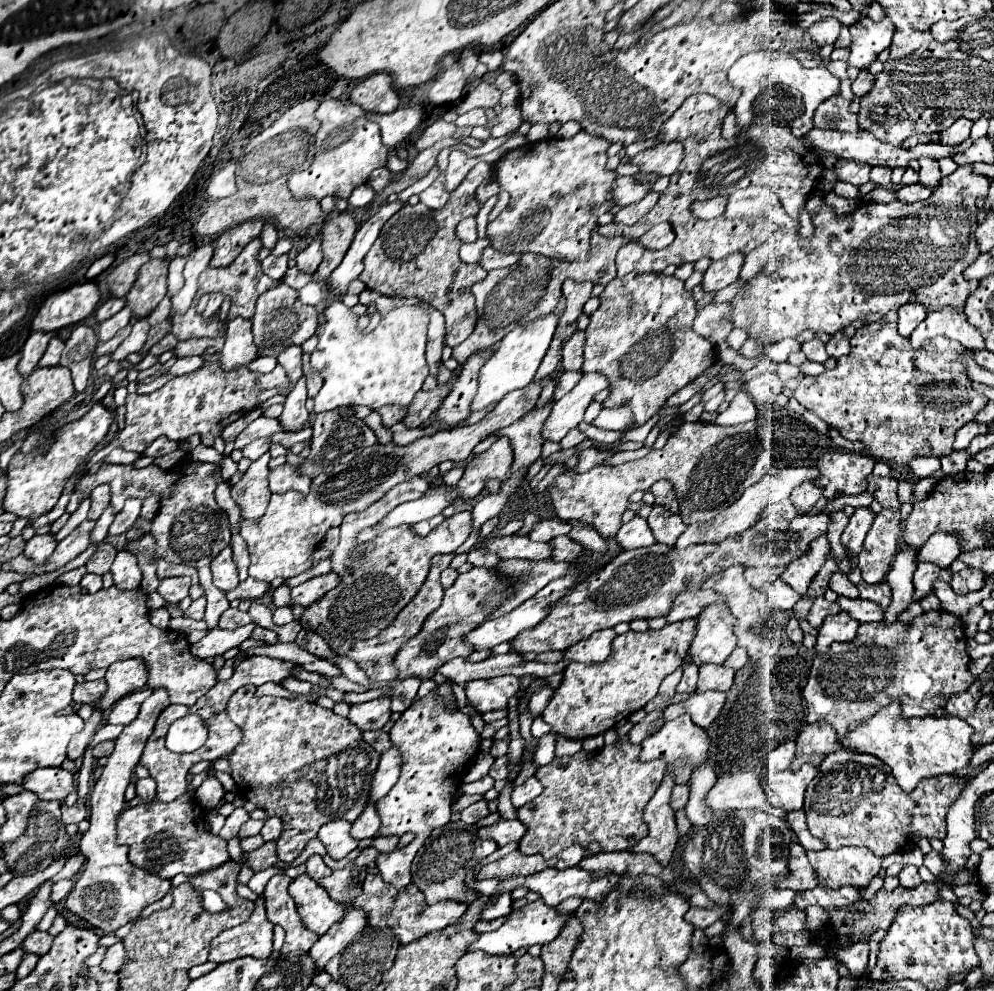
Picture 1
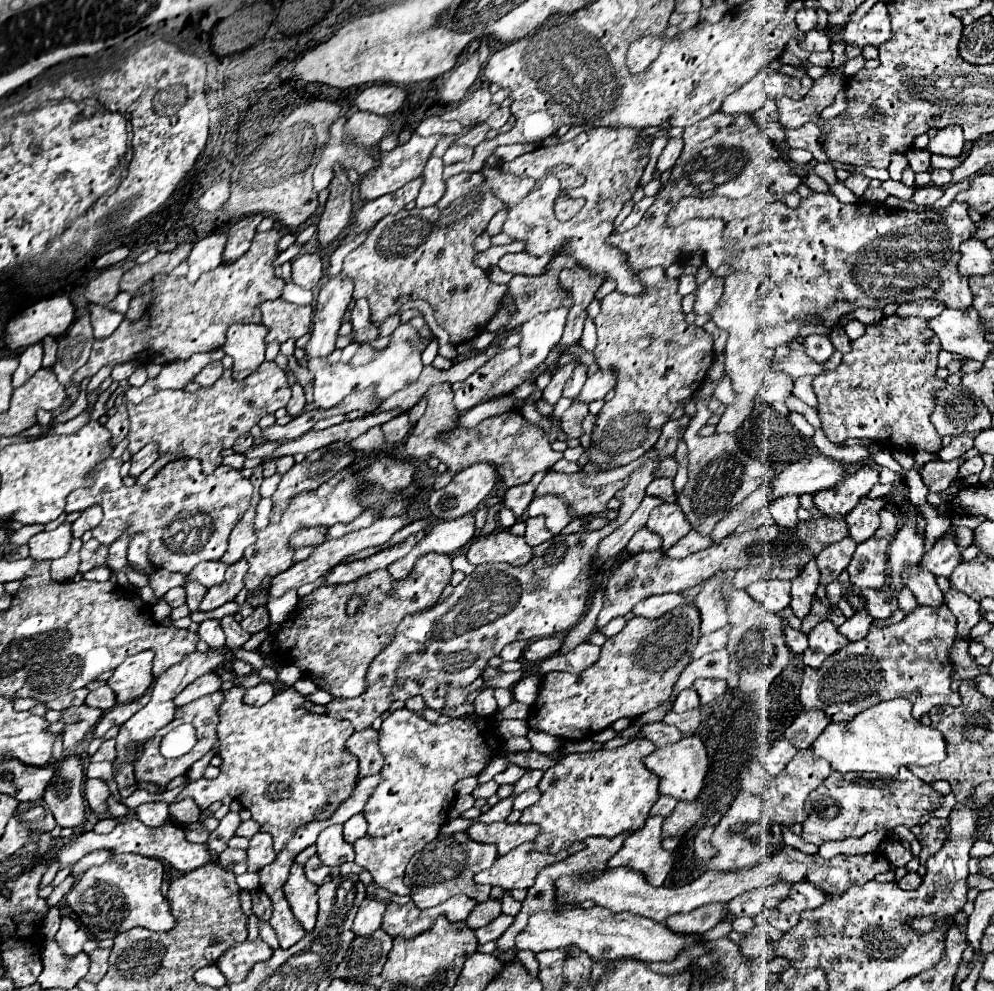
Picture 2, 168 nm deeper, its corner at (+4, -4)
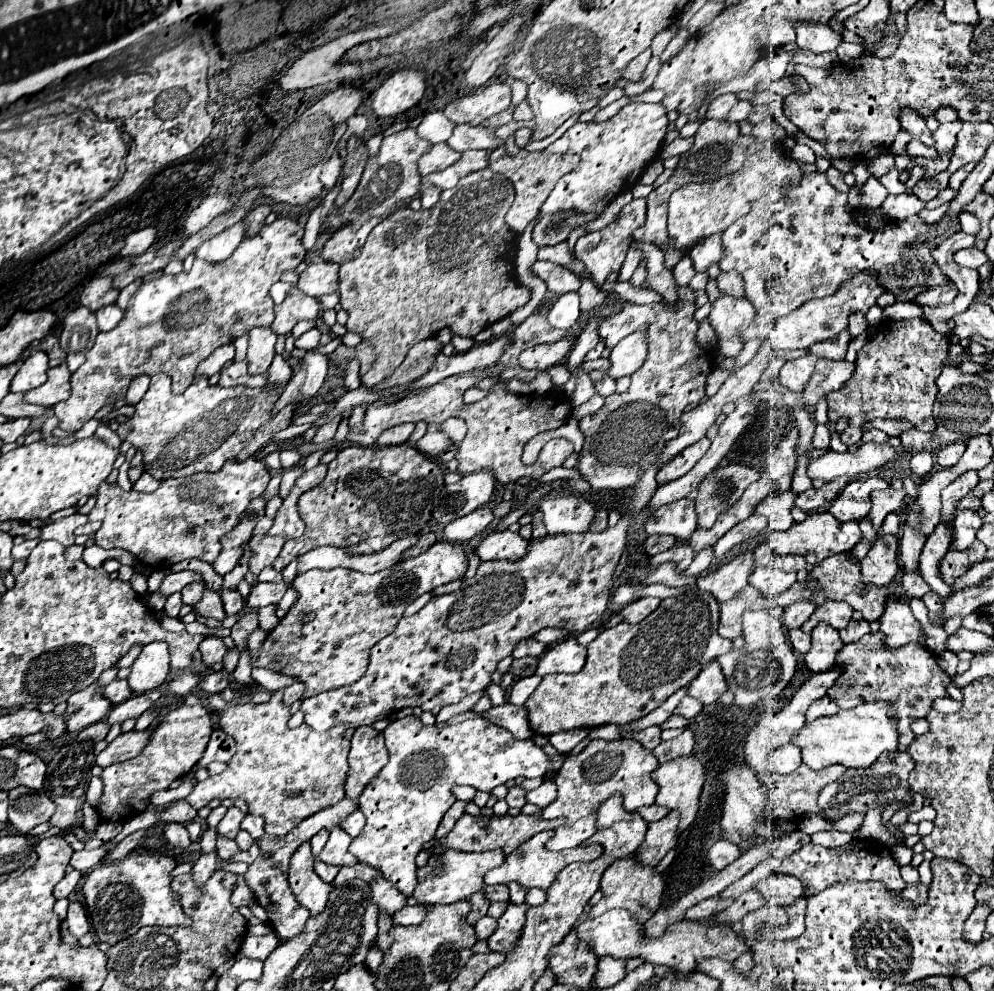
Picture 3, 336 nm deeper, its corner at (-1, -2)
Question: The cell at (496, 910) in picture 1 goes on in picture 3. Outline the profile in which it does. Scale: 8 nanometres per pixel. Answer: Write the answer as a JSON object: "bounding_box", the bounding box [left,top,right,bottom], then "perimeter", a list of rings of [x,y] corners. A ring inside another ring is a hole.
{"bounding_box":[475,917,497,939],"perimeter":[[[483,917],[475,923],[475,937],[477,939],[489,939],[489,935],[495,931],[495,923],[497,919],[493,917]]]}

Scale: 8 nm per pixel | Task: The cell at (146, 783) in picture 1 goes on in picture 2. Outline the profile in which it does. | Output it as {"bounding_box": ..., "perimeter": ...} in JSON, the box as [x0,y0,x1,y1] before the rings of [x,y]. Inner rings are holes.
{"bounding_box":[134,801,170,827],"perimeter":[[[154,801],[154,803],[142,803],[134,811],[136,811],[136,817],[144,825],[148,825],[148,827],[162,825],[162,823],[166,823],[170,819],[170,815],[168,815],[168,803],[158,803],[158,801]]]}

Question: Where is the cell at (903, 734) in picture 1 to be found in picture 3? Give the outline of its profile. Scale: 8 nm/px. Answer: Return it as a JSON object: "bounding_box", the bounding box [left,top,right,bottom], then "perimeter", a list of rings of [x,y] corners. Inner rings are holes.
{"bounding_box":[791,701,897,771],"perimeter":[[[875,701],[875,703],[861,703],[849,711],[839,711],[831,717],[815,719],[805,723],[797,735],[791,739],[803,753],[803,763],[819,771],[829,765],[845,765],[845,767],[871,767],[877,757],[885,751],[897,751],[897,729],[895,719],[887,717],[889,703]]]}

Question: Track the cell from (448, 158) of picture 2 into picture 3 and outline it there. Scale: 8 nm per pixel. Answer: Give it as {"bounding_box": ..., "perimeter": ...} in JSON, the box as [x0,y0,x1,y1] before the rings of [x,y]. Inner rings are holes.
{"bounding_box":[447,123,497,153],"perimeter":[[[469,123],[455,125],[453,135],[447,141],[447,145],[459,153],[467,149],[491,149],[495,143],[497,139],[491,129],[483,125],[469,125]]]}

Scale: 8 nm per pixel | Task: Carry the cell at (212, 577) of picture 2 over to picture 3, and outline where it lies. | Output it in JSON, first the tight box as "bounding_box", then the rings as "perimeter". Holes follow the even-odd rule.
{"bounding_box":[157,571,201,597],"perimeter":[[[193,571],[169,573],[169,575],[163,579],[163,583],[159,585],[159,589],[157,589],[157,591],[159,591],[161,595],[169,597],[169,595],[173,595],[173,593],[181,591],[185,585],[189,585],[189,583],[193,583],[193,581],[201,581],[201,575],[199,575],[199,573],[193,573]]]}

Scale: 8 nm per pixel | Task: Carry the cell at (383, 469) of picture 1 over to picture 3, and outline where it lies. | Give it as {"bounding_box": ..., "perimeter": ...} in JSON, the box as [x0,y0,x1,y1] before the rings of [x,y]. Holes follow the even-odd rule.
{"bounding_box":[249,535,285,577],"perimeter":[[[253,535],[249,541],[251,549],[251,559],[249,559],[249,569],[257,577],[263,567],[271,567],[277,555],[281,553],[285,545],[285,539],[281,537],[271,537],[271,535]]]}

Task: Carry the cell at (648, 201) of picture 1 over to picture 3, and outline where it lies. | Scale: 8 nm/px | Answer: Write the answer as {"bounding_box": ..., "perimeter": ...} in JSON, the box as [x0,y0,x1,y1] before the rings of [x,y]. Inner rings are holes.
{"bounding_box":[575,199,645,283],"perimeter":[[[633,199],[629,205],[625,205],[619,213],[619,217],[609,223],[607,227],[603,227],[601,231],[595,231],[595,233],[589,233],[589,235],[583,235],[579,237],[577,245],[575,245],[575,257],[581,259],[587,269],[593,273],[595,277],[595,283],[603,283],[605,277],[613,271],[619,271],[621,265],[623,265],[623,259],[625,259],[625,253],[629,249],[629,245],[633,243],[631,239],[631,233],[641,227],[645,223],[645,199]]]}

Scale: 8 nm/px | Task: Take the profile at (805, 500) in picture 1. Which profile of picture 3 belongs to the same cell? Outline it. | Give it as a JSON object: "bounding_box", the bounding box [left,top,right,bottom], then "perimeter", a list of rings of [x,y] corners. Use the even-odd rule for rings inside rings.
{"bounding_box":[755,491,795,531],"perimeter":[[[785,491],[779,495],[769,495],[767,499],[763,499],[763,503],[759,503],[759,507],[755,507],[755,513],[763,515],[771,529],[775,531],[785,531],[789,529],[795,521],[791,517],[791,505],[795,501],[795,493],[793,491]]]}

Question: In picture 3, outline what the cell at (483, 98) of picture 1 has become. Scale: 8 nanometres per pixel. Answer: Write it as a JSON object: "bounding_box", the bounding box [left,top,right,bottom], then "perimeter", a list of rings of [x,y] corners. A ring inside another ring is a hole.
{"bounding_box":[443,83,511,125],"perimeter":[[[491,83],[485,85],[465,97],[451,101],[443,113],[453,123],[469,123],[479,125],[487,121],[491,115],[507,109],[511,103],[511,89],[507,83]]]}

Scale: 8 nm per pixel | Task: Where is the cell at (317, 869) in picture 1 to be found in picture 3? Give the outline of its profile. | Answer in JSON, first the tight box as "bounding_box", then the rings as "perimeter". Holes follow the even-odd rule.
{"bounding_box":[315,861,339,883],"perimeter":[[[315,861],[315,873],[323,879],[323,881],[327,881],[327,883],[331,883],[333,879],[335,879],[335,875],[339,873],[339,867],[335,867],[335,865],[327,865],[327,863],[323,863],[323,861]]]}

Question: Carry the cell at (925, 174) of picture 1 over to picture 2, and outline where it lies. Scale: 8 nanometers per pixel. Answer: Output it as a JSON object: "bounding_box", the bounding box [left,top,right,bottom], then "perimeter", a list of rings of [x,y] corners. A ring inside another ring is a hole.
{"bounding_box":[906,149,930,173],"perimeter":[[[908,149],[906,151],[906,159],[908,159],[908,165],[914,173],[922,173],[922,171],[928,171],[930,169],[930,153],[928,149]]]}

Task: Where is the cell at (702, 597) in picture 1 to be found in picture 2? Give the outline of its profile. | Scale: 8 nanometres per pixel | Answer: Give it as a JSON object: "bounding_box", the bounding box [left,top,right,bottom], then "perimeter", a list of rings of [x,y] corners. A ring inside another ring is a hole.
{"bounding_box":[632,593,694,619],"perimeter":[[[680,593],[650,597],[650,601],[640,601],[640,605],[632,609],[632,613],[638,617],[646,617],[646,619],[658,619],[664,613],[668,613],[676,607],[682,607],[682,605],[694,605],[694,597],[686,597]]]}

